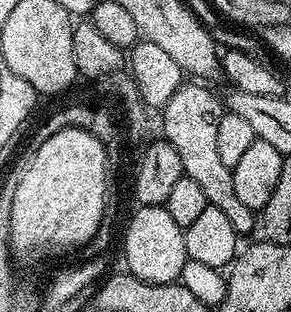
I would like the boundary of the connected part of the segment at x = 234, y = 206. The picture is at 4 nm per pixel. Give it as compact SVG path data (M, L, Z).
M184 81L180 88L170 97L169 101L162 108L164 114L164 135L163 138L174 149L178 149L178 157L182 157L182 169L185 175L194 177L198 186L203 189L211 206L222 209L234 225L237 236L244 237L252 230L257 230L258 215L251 211L242 201L238 201L238 193L234 189L234 177L232 168L222 165L218 158L218 121L226 113L225 104L211 91L211 86L201 85L196 81Z

